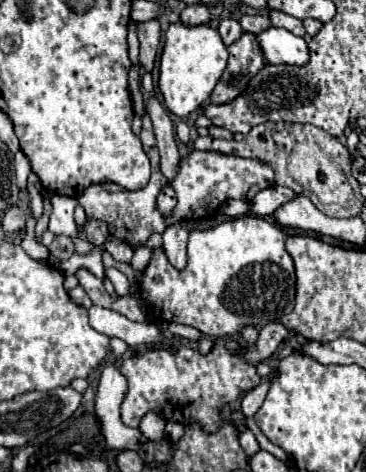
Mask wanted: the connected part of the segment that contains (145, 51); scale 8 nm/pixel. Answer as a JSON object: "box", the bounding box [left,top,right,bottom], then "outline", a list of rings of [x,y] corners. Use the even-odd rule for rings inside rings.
{"box":[136,18,160,70],"outline":[[[156,18],[148,22],[136,22],[136,34],[140,40],[140,64],[146,70],[152,70],[160,42],[160,22]]]}

